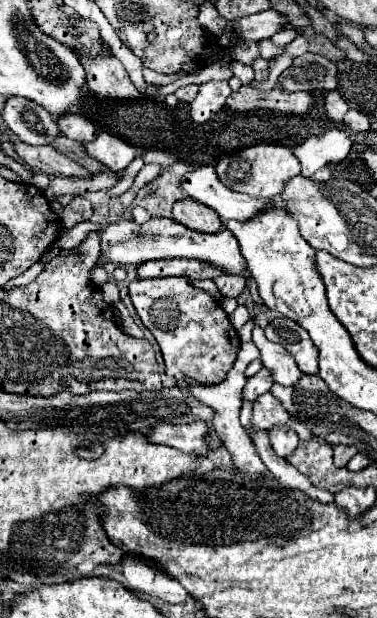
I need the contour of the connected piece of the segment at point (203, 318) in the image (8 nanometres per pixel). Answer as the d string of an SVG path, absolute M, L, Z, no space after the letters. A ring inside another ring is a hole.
M149 278L149 280L133 280L129 284L129 294L135 304L135 310L145 324L145 328L155 336L163 360L165 360L165 374L175 378L177 384L183 384L185 380L193 380L197 384L219 384L225 380L225 374L233 368L233 362L237 360L237 350L239 350L239 334L231 326L225 310L217 300L213 300L211 294L193 288L189 280L185 278Z

